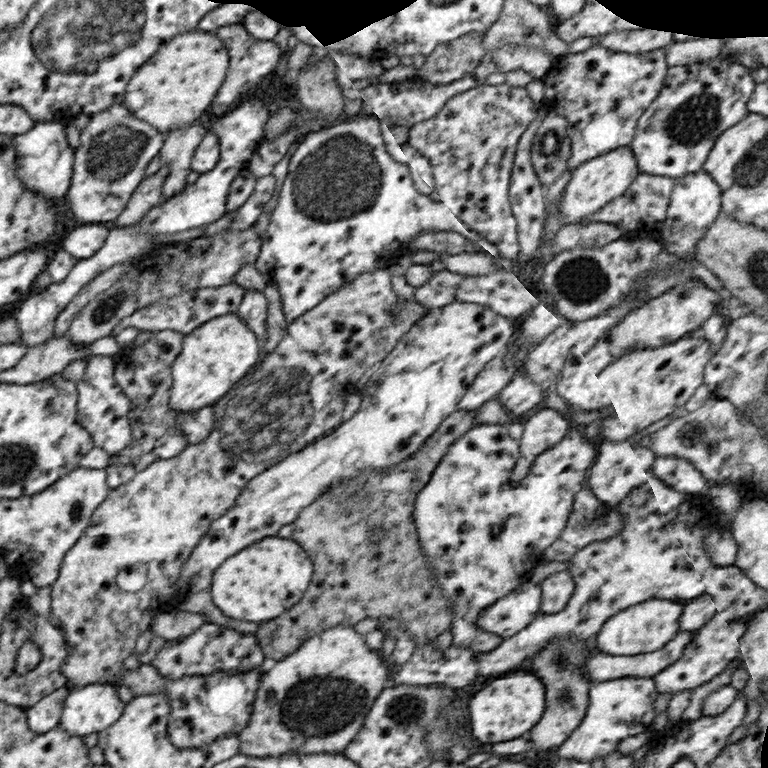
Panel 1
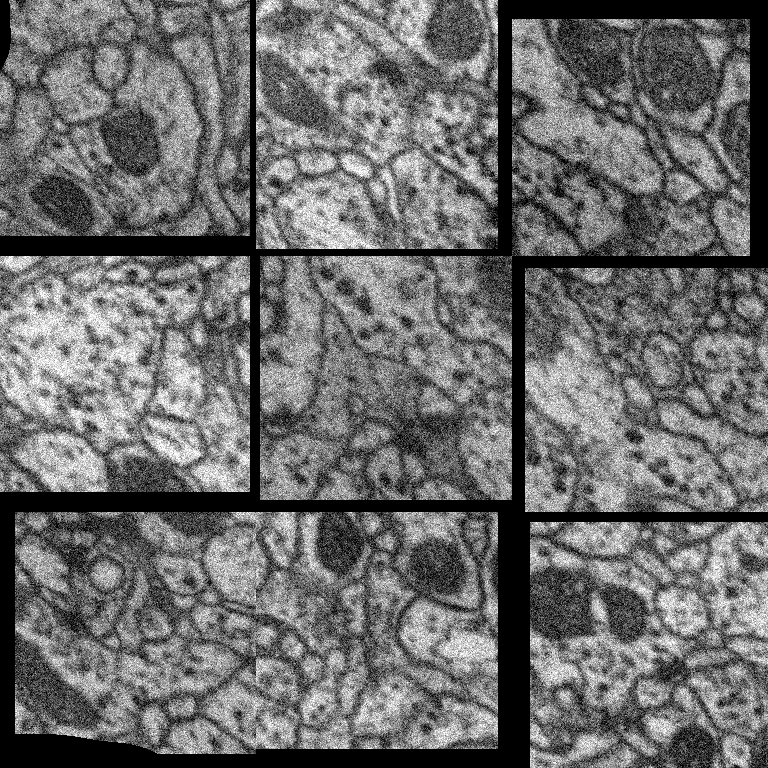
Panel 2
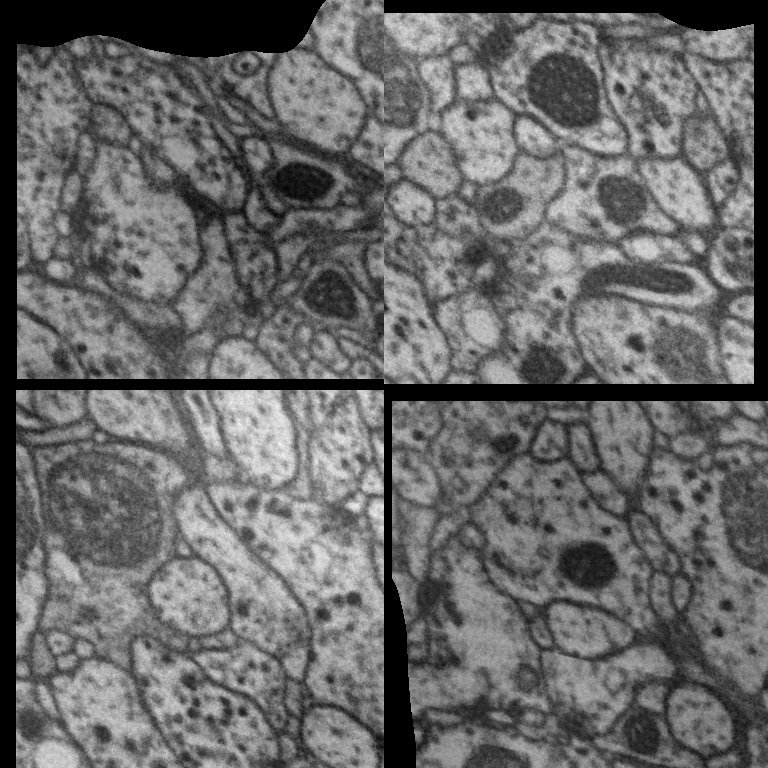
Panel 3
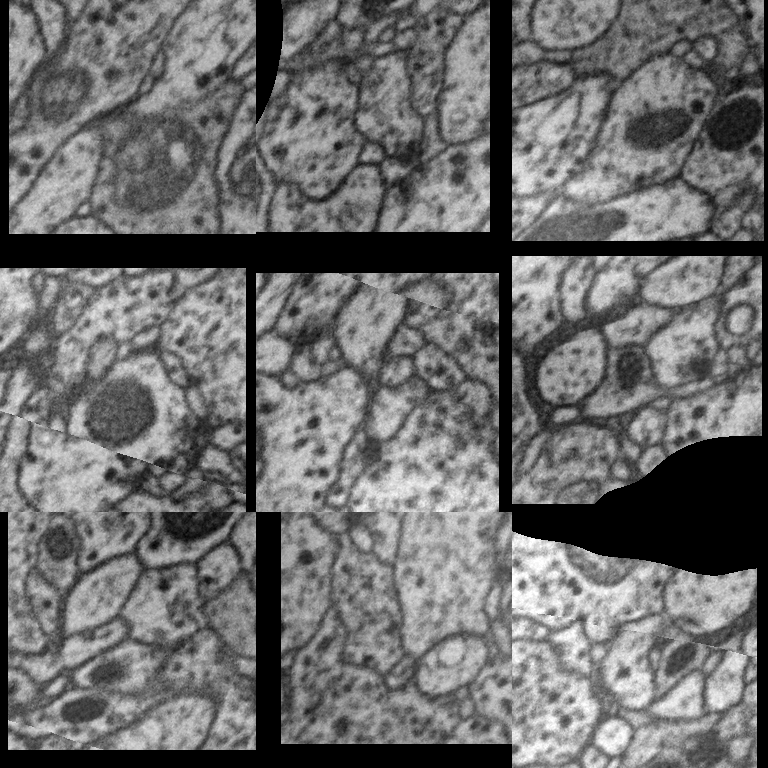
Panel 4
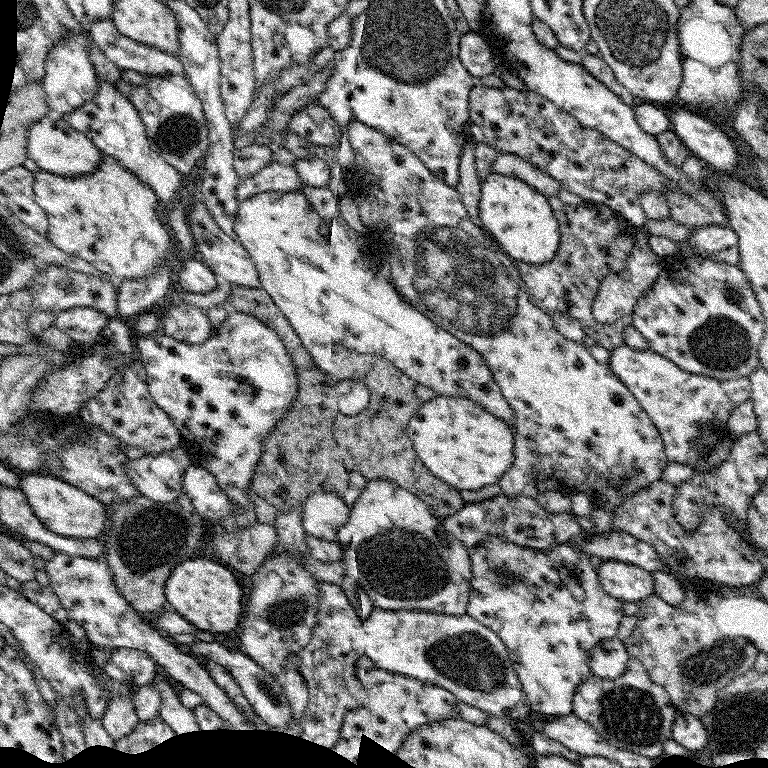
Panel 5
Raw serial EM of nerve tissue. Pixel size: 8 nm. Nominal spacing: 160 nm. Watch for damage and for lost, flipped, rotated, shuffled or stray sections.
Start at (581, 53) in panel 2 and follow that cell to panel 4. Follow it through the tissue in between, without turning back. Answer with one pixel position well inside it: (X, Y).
(685, 702)

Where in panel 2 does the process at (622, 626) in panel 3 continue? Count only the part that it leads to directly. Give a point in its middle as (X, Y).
(79, 477)

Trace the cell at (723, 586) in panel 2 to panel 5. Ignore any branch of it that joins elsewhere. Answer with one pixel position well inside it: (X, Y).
(731, 487)

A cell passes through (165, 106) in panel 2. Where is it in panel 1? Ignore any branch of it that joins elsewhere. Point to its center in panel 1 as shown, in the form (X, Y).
(635, 389)

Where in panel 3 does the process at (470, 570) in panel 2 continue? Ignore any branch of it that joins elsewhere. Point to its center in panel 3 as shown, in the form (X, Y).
(102, 705)

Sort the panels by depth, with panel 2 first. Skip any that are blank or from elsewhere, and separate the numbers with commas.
2, 5, 1, 4, 3

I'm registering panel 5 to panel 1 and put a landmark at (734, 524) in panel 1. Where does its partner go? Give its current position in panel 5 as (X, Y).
(14, 370)

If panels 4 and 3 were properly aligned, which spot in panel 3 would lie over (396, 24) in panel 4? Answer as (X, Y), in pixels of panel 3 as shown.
(336, 348)

